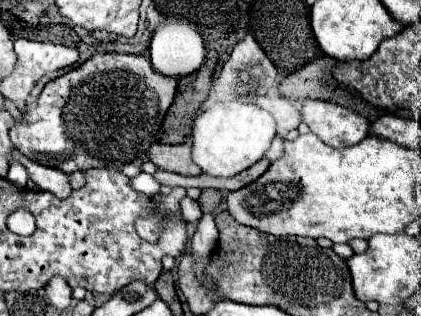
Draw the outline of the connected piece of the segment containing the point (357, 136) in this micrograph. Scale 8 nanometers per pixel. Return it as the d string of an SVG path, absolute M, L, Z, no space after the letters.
M306 100L302 106L302 122L328 146L346 148L362 142L368 134L368 120L360 114L322 100Z

